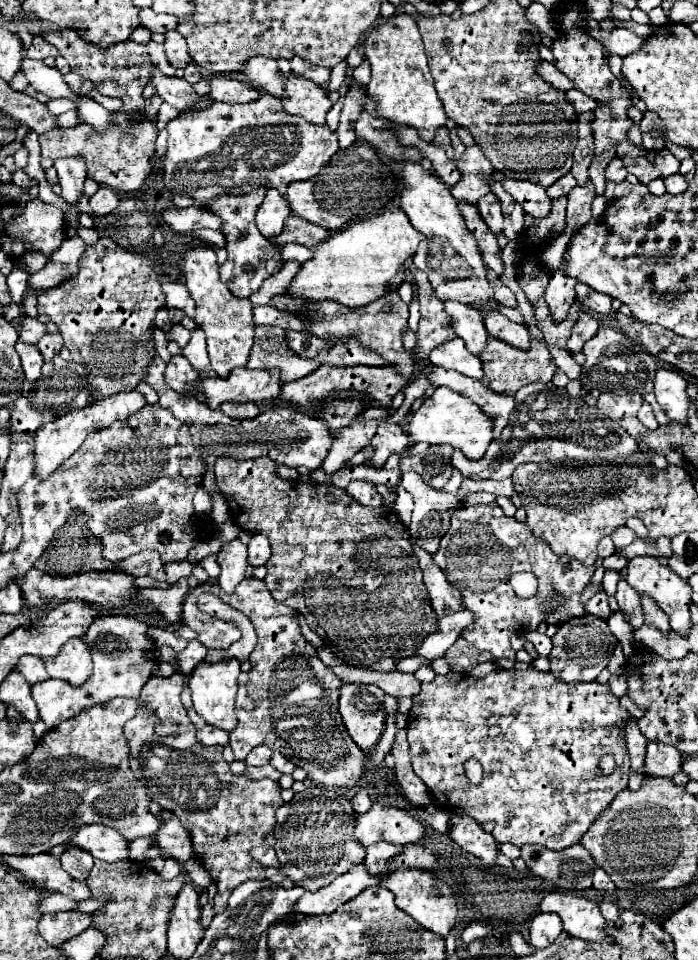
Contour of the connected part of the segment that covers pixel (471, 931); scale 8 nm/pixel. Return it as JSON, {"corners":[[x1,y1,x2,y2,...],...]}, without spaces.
{"corners":[[472,922,464,927,464,931,462,931,462,941,466,941,466,944,470,944,470,941,486,937,489,931,489,924,485,922]]}

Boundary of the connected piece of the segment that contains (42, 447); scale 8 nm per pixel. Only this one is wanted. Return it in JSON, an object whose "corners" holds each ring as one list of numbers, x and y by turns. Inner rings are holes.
{"corners":[[124,391,124,393,114,393,114,395,108,395,108,397,96,399,82,409,74,409,74,411,58,417,58,419,46,423,44,427,40,427,36,431,36,449,34,449,34,453,36,453,36,473,40,475,40,479,48,477,60,463,64,463,84,443,84,439,90,431,110,427,114,421,124,421,130,415,138,413,146,405,148,403,146,403,146,397,142,393]]}

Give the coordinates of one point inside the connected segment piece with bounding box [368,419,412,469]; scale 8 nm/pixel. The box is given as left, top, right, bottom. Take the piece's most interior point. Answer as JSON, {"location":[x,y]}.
{"location":[390,438]}

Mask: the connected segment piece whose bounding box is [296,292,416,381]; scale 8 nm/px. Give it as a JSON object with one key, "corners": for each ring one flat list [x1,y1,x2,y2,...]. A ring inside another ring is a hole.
{"corners":[[390,292,376,301,364,305,364,307,356,307,356,309,348,309,342,303,336,303,332,299,322,299,322,301,306,301,304,311,296,311,296,317,304,323,308,323,306,331,314,337,320,337,322,341,326,341,330,347,336,341,346,341,348,337,358,339,366,349,378,353,382,359,386,359,388,365,392,365,392,369,396,369,396,373,400,377,404,377,406,381,412,381,412,375,416,371,416,363,414,359,406,353,404,345,402,345,402,333,408,325,408,305,402,301,398,292],[392,303,392,311,384,312,382,306,376,304]]}

